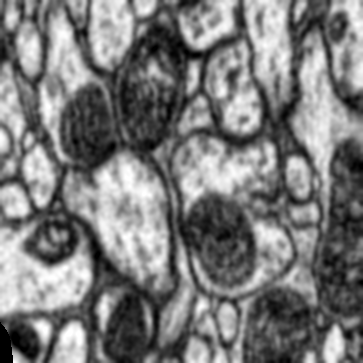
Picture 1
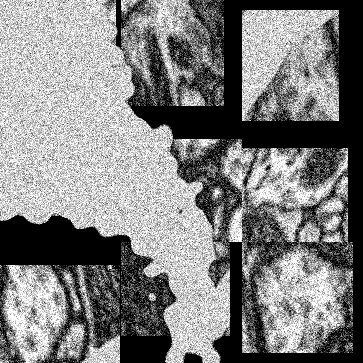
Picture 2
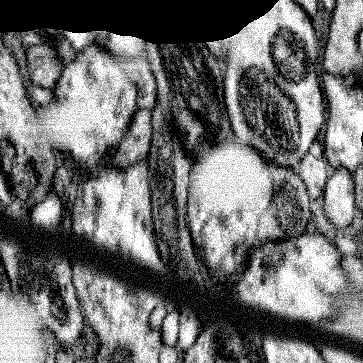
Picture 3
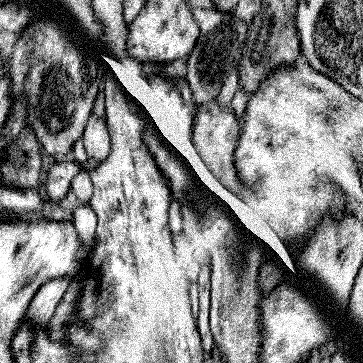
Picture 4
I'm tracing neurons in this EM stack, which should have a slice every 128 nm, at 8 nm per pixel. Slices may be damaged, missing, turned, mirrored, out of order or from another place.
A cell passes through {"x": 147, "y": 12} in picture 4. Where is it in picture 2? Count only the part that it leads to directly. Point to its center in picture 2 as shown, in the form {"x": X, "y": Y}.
{"x": 35, "y": 303}

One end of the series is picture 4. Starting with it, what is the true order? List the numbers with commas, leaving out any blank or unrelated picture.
4, 3, 2, 1

